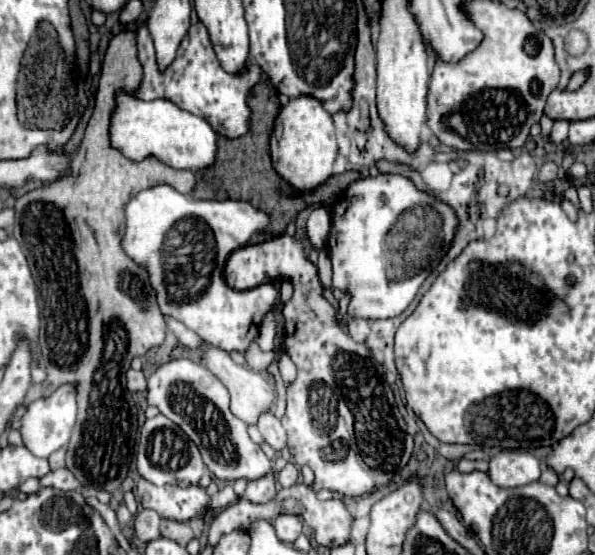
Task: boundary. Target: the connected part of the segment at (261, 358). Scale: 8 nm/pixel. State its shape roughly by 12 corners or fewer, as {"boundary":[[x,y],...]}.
{"boundary":[[251,343],[245,359],[251,369],[267,373],[281,353],[261,351],[257,343]]}

